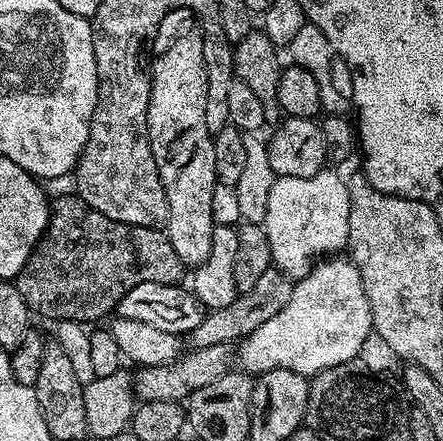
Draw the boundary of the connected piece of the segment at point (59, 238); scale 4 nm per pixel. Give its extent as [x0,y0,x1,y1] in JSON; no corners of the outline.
[18,216,185,324]

